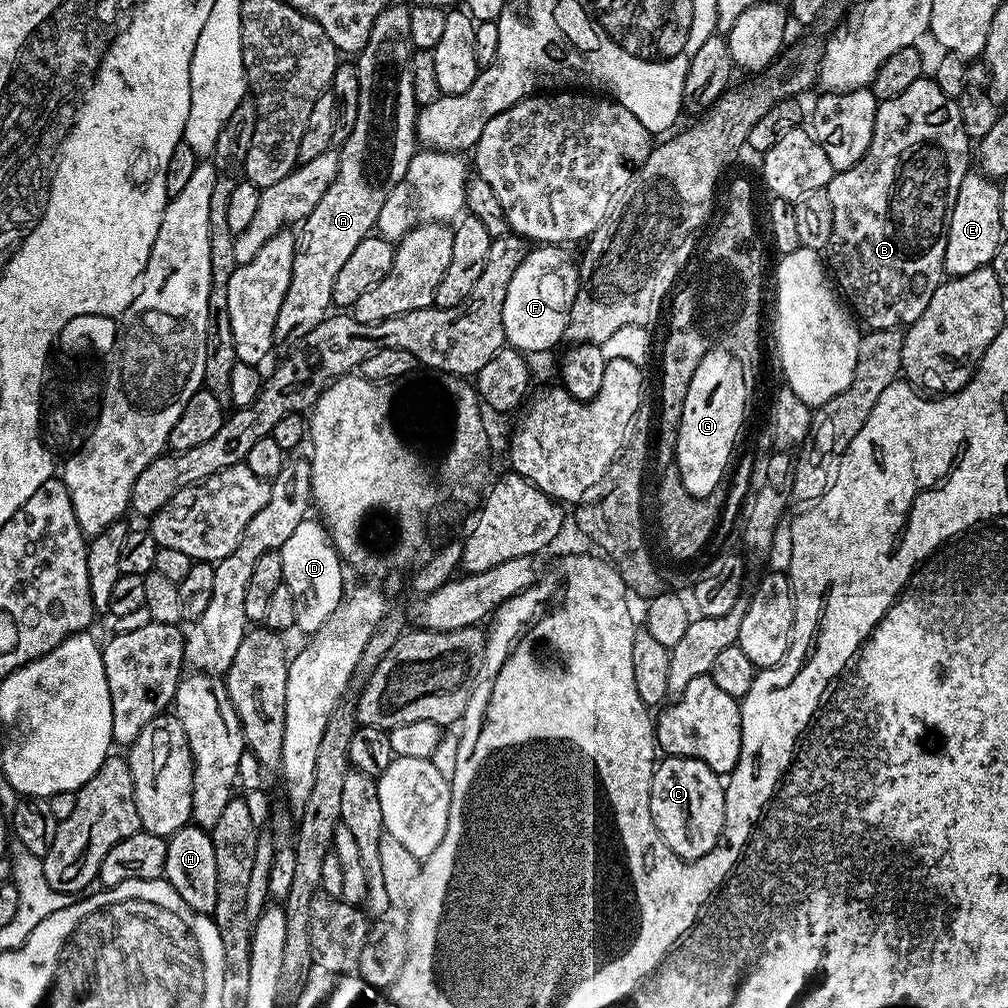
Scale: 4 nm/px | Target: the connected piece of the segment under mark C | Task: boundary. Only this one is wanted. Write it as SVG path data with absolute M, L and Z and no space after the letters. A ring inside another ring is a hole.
M664 756L655 765L649 792L650 815L666 845L674 854L678 854L678 858L697 860L714 850L714 846L720 840L720 835L724 833L724 819L726 818L724 786L725 781L717 776L714 770L710 770L706 762L698 762L698 758Z

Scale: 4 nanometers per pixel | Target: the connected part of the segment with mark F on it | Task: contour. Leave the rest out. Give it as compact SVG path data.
M536 246L525 255L514 270L510 286L506 290L506 302L502 302L502 326L505 341L525 354L548 352L556 343L564 340L564 331L570 318L570 306L580 285L580 270L564 246Z

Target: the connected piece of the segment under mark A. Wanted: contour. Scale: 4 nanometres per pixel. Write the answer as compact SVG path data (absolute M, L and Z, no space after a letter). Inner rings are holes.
M389 3L382 14L374 18L374 30L370 30L366 46L354 60L360 75L358 118L350 138L339 149L338 174L334 182L330 182L326 194L322 194L322 202L318 202L295 229L294 270L274 326L277 345L296 345L329 315L333 307L334 277L358 247L358 242L365 240L376 228L376 219L382 206L386 206L386 198L390 198L390 190L402 182L410 158L418 151L413 51L410 7L407 3Z

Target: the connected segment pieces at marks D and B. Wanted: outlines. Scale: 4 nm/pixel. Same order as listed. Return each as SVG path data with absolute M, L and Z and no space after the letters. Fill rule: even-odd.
M305 518L298 522L294 534L290 534L290 538L286 538L284 545L278 549L282 558L284 585L294 598L295 631L307 634L316 633L330 618L330 614L338 610L346 591L342 558L325 527L318 520L316 522L312 519Z
M921 78L918 82L913 82L911 86L906 86L906 90L902 90L902 94L877 103L874 134L870 138L870 146L866 150L866 154L854 166L836 172L827 187L830 194L830 206L834 206L834 230L830 234L830 242L826 249L826 264L830 269L830 276L835 287L842 293L843 299L850 305L851 311L865 325L868 323L869 329L907 326L916 321L918 314L922 314L922 310L926 310L926 302L930 302L930 294L934 294L934 290L946 276L944 259L946 258L948 223L950 214L954 210L954 202L958 198L958 186L962 186L962 178L968 171L970 171L970 138L962 126L959 103L953 97L942 94L935 79Z

